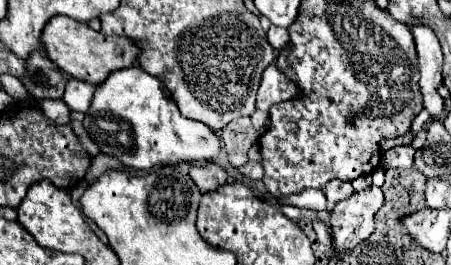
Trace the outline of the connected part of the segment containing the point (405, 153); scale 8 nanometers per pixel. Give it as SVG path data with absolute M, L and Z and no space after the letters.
M406 145L406 147L394 147L390 151L384 151L382 155L382 167L390 169L390 167L410 167L414 163L414 147Z

